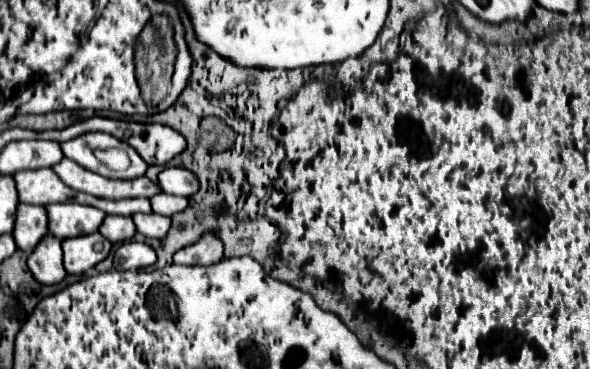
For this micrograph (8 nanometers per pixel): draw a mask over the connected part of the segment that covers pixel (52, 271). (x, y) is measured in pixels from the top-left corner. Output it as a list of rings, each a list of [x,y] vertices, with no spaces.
[[[43,236],[39,248],[27,256],[27,266],[35,280],[41,284],[57,284],[61,282],[67,272],[63,268],[63,254],[61,254],[61,240],[55,236]]]

